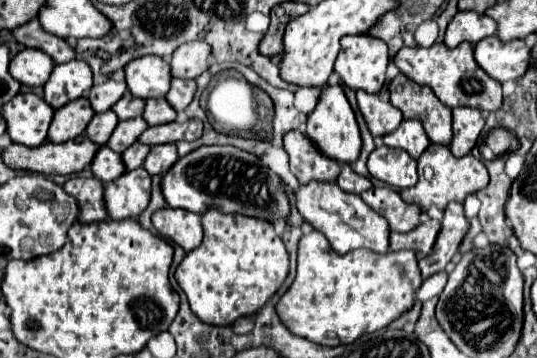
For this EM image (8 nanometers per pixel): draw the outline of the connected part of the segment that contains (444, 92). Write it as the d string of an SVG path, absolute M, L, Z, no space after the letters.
M463 42L453 50L447 48L445 44L433 44L429 48L421 48L421 46L401 48L391 62L413 82L431 86L435 96L449 108L469 106L469 108L479 108L483 112L501 108L503 102L501 84L479 68L479 64L473 58L473 44L469 42Z

